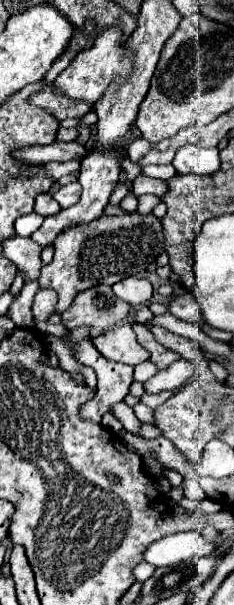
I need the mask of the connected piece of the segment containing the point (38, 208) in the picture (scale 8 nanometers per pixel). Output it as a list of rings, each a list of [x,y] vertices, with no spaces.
[[[50,193],[38,194],[35,199],[34,211],[44,217],[57,214],[61,210],[57,201]]]

